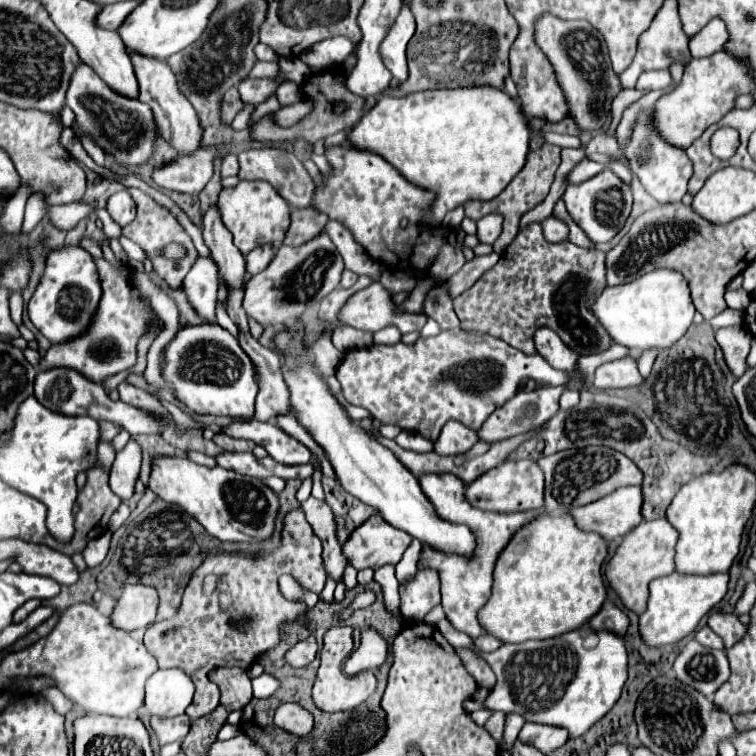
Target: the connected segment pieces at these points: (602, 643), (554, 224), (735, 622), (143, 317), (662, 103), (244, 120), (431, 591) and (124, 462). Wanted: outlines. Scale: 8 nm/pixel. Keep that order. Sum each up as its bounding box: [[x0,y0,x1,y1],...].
[[483,626,627,740],[541,216,569,242],[709,612,747,648],[39,260,155,382],[651,52,753,150],[231,104,255,130],[399,570,441,624],[109,440,141,500]]

